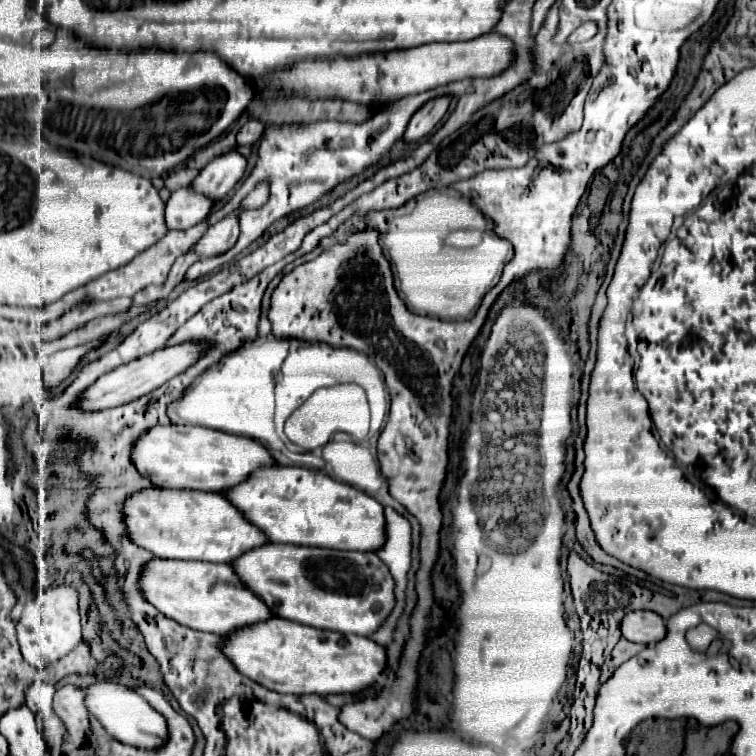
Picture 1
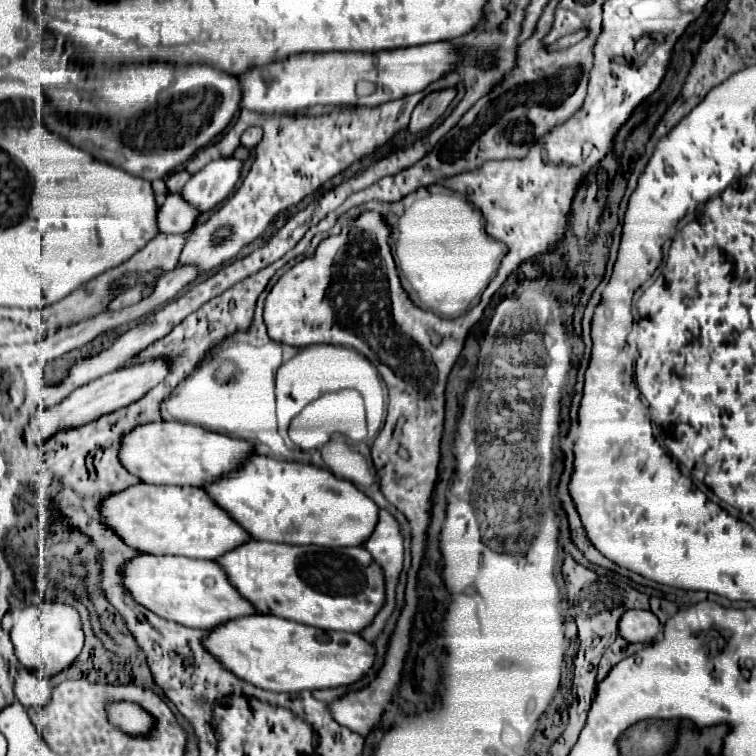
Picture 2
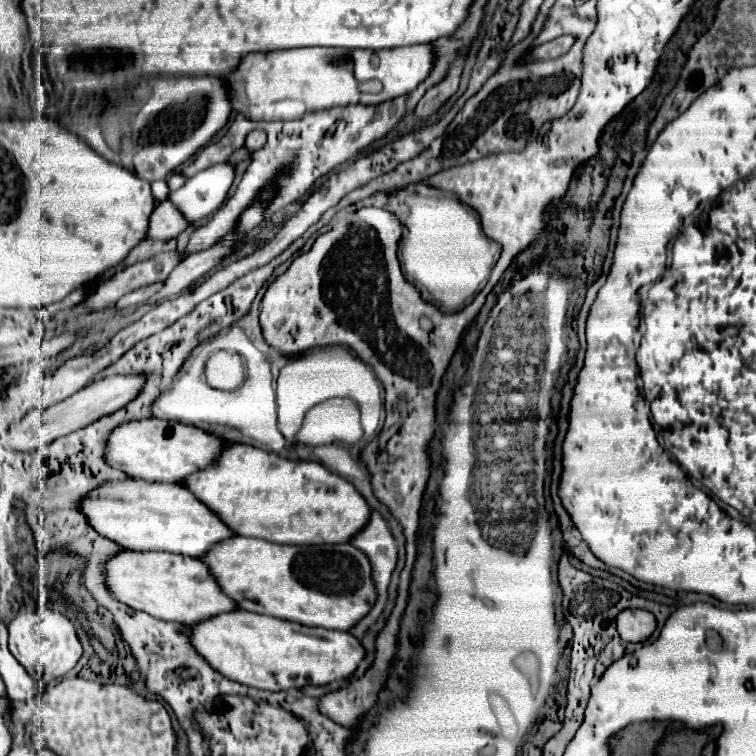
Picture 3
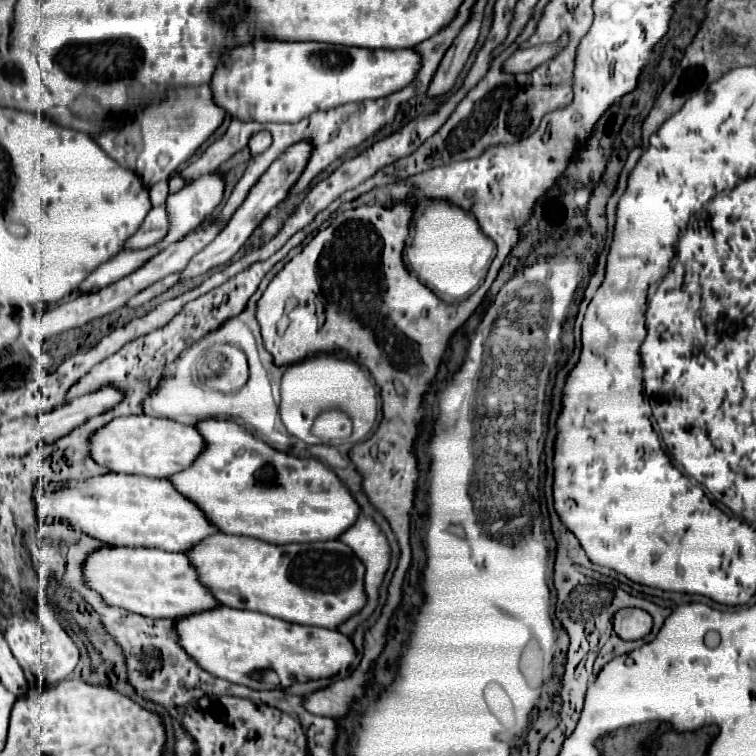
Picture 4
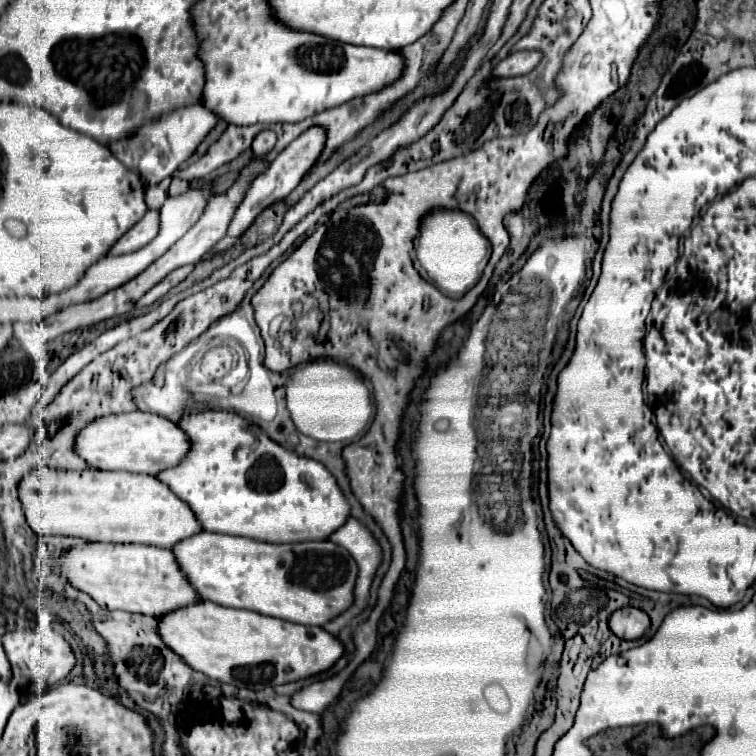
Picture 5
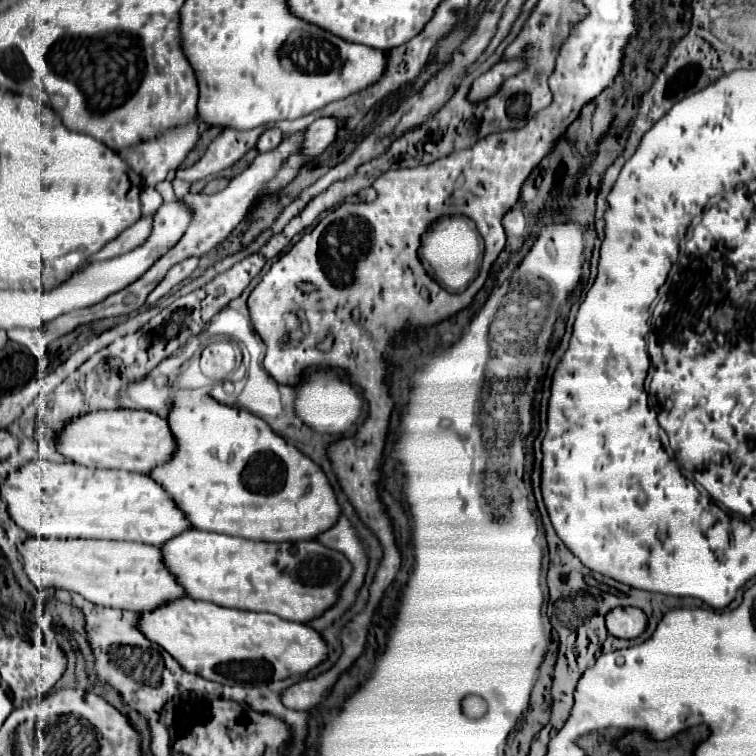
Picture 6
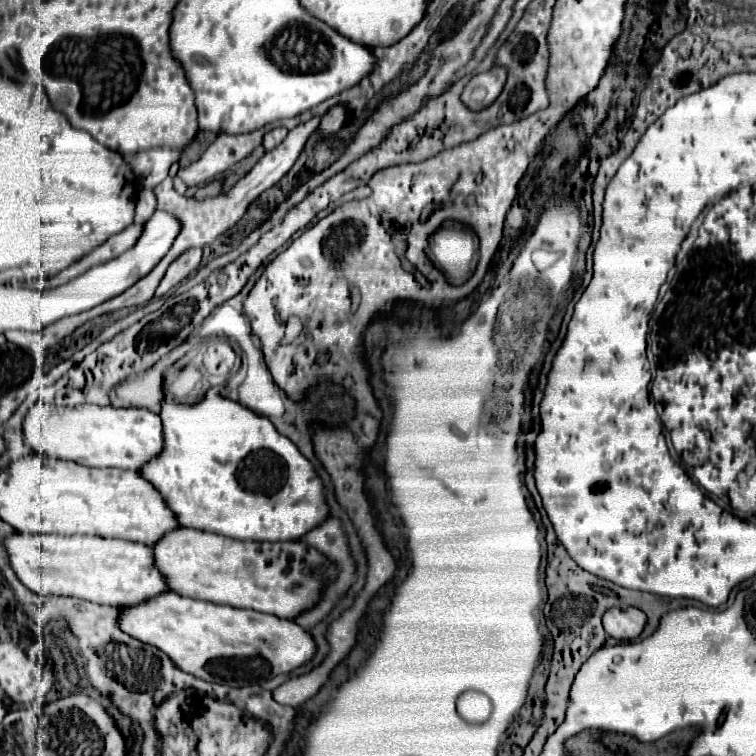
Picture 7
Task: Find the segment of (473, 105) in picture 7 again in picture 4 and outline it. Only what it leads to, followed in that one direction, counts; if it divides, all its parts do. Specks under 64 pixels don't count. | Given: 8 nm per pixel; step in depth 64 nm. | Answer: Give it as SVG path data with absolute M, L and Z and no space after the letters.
M564 34L552 44L538 44L532 48L520 48L506 60L504 68L508 72L530 72L536 66L550 60L552 56L558 56L568 46L568 42L570 42L570 38Z

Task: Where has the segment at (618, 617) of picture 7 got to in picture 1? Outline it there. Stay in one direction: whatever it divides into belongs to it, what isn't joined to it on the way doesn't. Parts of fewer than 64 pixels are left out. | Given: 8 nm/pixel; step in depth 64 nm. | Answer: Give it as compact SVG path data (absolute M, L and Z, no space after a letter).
M630 612L622 620L622 636L638 644L656 644L666 636L666 622L656 612Z

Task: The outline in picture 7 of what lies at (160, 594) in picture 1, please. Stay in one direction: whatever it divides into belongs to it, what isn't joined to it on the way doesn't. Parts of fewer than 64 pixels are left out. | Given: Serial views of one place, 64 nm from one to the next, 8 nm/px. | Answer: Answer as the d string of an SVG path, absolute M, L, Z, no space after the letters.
M16 532L4 546L20 582L40 596L60 594L128 608L132 604L144 604L144 600L152 600L152 596L160 596L160 592L170 592L166 578L154 562L154 548L146 544L96 536L40 536Z

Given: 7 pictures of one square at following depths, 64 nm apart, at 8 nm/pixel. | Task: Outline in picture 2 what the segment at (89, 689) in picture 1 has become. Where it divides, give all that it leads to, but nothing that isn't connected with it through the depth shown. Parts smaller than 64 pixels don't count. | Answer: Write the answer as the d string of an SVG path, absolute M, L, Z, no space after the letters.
M114 700L106 704L106 716L110 724L120 728L120 732L128 732L128 736L148 736L156 726L156 718L146 712L140 704L128 700Z

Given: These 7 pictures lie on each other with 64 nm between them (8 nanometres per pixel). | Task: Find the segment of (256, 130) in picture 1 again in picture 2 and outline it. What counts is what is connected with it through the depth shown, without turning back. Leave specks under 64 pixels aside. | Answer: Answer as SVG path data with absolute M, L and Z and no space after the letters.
M258 126L248 128L248 130L242 134L242 138L240 138L242 146L246 146L246 148L254 148L260 140L262 140L262 128L258 128Z

